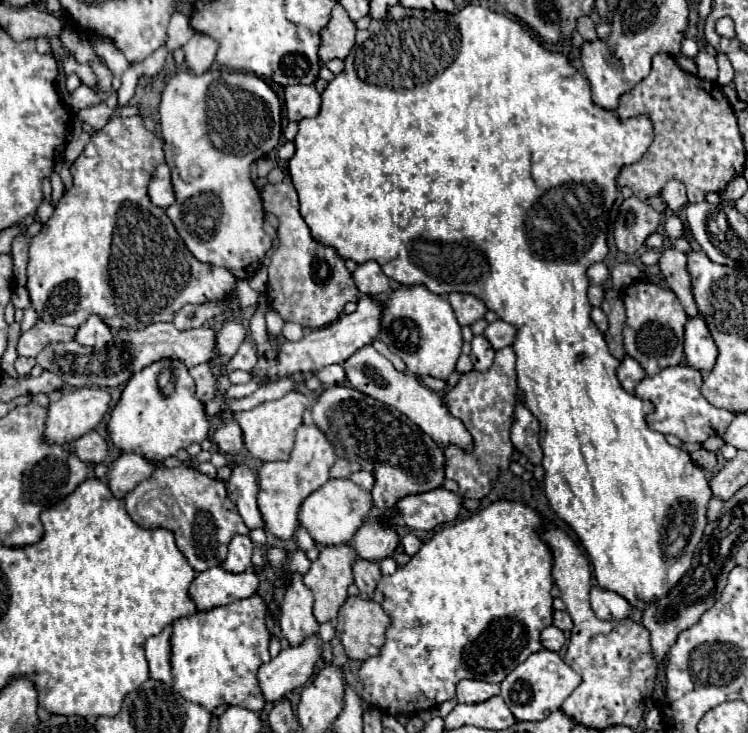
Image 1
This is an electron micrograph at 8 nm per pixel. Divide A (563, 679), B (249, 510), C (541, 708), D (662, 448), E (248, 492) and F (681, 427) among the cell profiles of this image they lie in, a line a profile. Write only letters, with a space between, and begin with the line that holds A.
A C
B E
D
F

